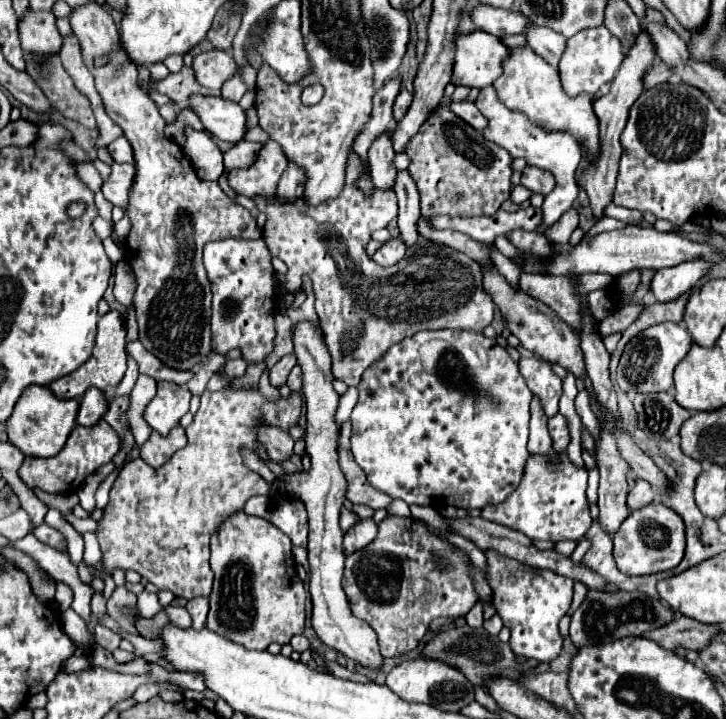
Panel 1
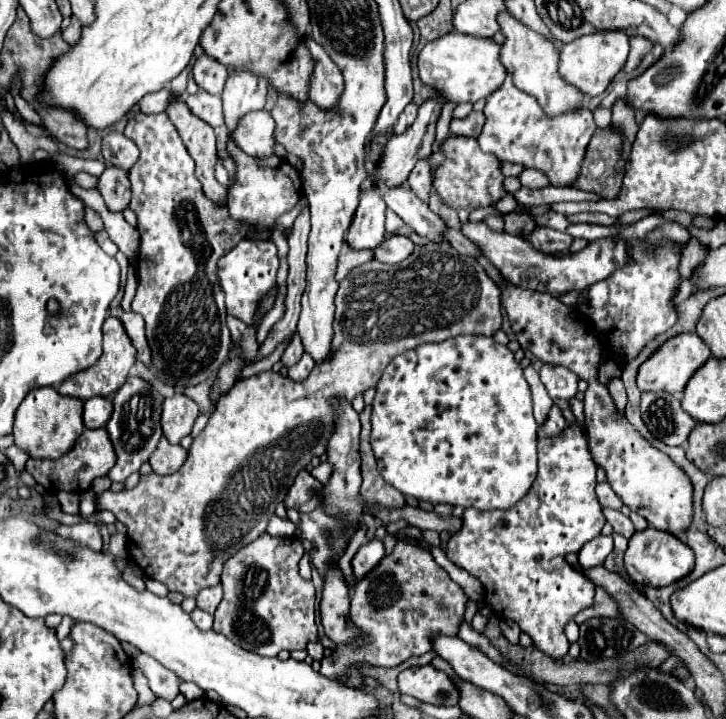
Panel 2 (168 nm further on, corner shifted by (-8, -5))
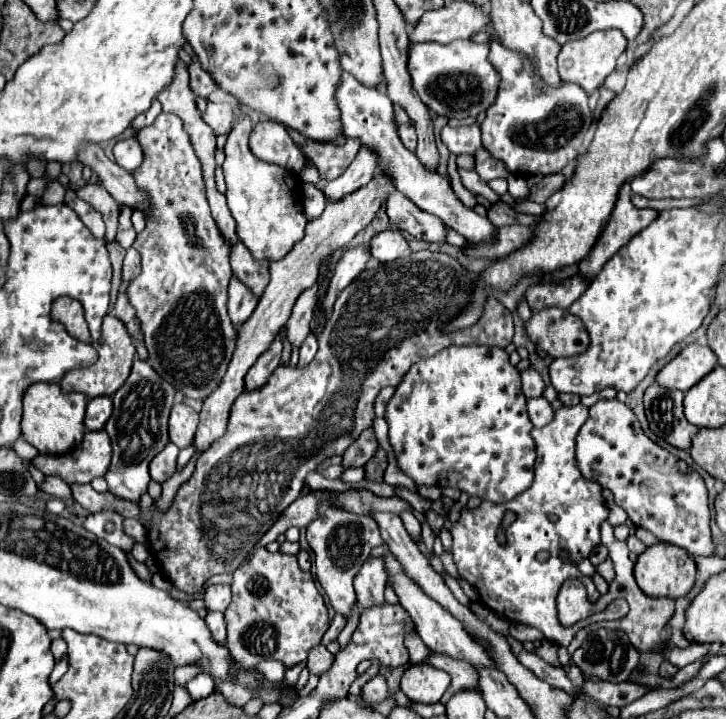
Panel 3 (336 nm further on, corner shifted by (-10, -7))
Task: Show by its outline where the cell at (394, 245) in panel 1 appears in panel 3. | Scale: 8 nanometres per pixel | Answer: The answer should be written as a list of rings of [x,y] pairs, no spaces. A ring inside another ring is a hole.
[[[381,231],[371,239],[369,245],[371,245],[371,255],[381,263],[395,261],[409,249],[401,231]]]

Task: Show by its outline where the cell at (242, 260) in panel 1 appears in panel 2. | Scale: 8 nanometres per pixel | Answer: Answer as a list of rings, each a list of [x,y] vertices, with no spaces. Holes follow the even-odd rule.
[[[245,239],[235,245],[225,257],[219,259],[219,283],[225,291],[227,313],[245,321],[249,327],[259,325],[261,299],[275,289],[275,275],[279,269],[279,255],[273,241],[251,241]]]

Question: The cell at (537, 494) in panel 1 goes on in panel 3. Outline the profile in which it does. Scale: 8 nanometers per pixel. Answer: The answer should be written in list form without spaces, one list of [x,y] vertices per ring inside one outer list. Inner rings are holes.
[[[581,403],[555,409],[555,419],[547,427],[531,431],[537,449],[531,487],[501,505],[483,501],[477,509],[463,507],[459,521],[451,527],[455,565],[459,575],[479,591],[481,603],[511,623],[537,627],[547,639],[563,647],[571,643],[579,629],[597,621],[619,619],[627,613],[625,601],[613,601],[607,609],[573,627],[563,627],[557,619],[555,599],[567,577],[579,577],[585,583],[589,601],[599,599],[599,591],[591,577],[583,575],[577,565],[559,559],[561,549],[569,551],[575,561],[589,557],[601,543],[599,525],[609,515],[601,495],[603,489],[597,483],[583,479],[575,461],[575,437],[587,417],[589,409]]]

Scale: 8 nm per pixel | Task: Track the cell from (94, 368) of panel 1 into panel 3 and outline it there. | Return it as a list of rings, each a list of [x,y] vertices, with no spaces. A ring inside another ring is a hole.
[[[113,315],[103,317],[103,333],[101,333],[101,339],[97,343],[97,353],[99,353],[99,359],[91,367],[67,371],[67,375],[59,383],[65,393],[79,391],[91,399],[91,397],[101,397],[101,395],[113,395],[125,383],[129,369],[131,369],[131,363],[135,359],[135,345],[133,345],[131,335],[127,333],[123,321],[119,321]]]

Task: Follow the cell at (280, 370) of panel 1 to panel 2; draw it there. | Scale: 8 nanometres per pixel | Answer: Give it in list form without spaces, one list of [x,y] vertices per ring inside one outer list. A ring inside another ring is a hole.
[[[295,335],[293,341],[289,343],[289,347],[285,349],[285,353],[283,353],[283,357],[281,357],[281,363],[283,363],[283,367],[289,369],[289,367],[293,367],[301,357],[303,357],[303,345],[301,345],[299,335]]]

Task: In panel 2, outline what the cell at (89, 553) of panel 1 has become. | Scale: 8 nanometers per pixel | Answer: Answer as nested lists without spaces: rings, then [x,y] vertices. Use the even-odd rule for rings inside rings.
[[[59,491],[57,499],[61,503],[61,509],[71,513],[71,515],[79,515],[79,493],[67,493],[67,491]]]

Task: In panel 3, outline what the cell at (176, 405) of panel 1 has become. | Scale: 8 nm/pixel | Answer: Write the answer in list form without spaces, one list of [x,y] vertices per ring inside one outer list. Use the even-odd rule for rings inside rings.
[[[177,403],[171,409],[169,417],[169,439],[179,447],[185,449],[193,443],[197,431],[199,415],[185,403]]]

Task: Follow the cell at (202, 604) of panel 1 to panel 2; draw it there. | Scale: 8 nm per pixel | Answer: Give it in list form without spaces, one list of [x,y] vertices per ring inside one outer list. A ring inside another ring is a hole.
[[[221,585],[217,587],[209,587],[209,589],[203,589],[199,595],[197,595],[197,607],[207,611],[207,613],[215,613],[219,601],[223,597],[223,591],[221,591]]]

